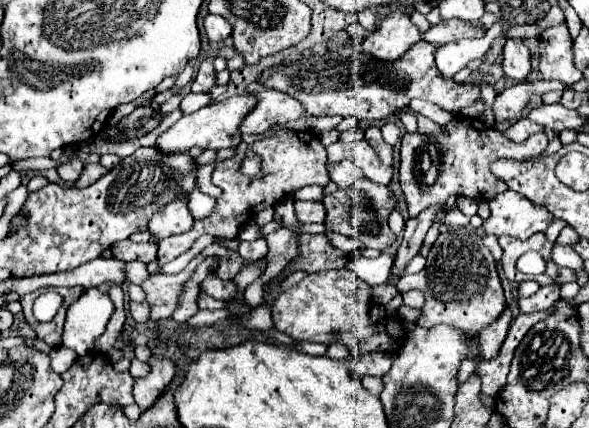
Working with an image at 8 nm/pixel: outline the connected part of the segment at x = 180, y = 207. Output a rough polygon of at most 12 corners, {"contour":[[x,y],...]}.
{"contour":[[187,198],[171,202],[149,220],[155,238],[183,234],[193,226]]}

